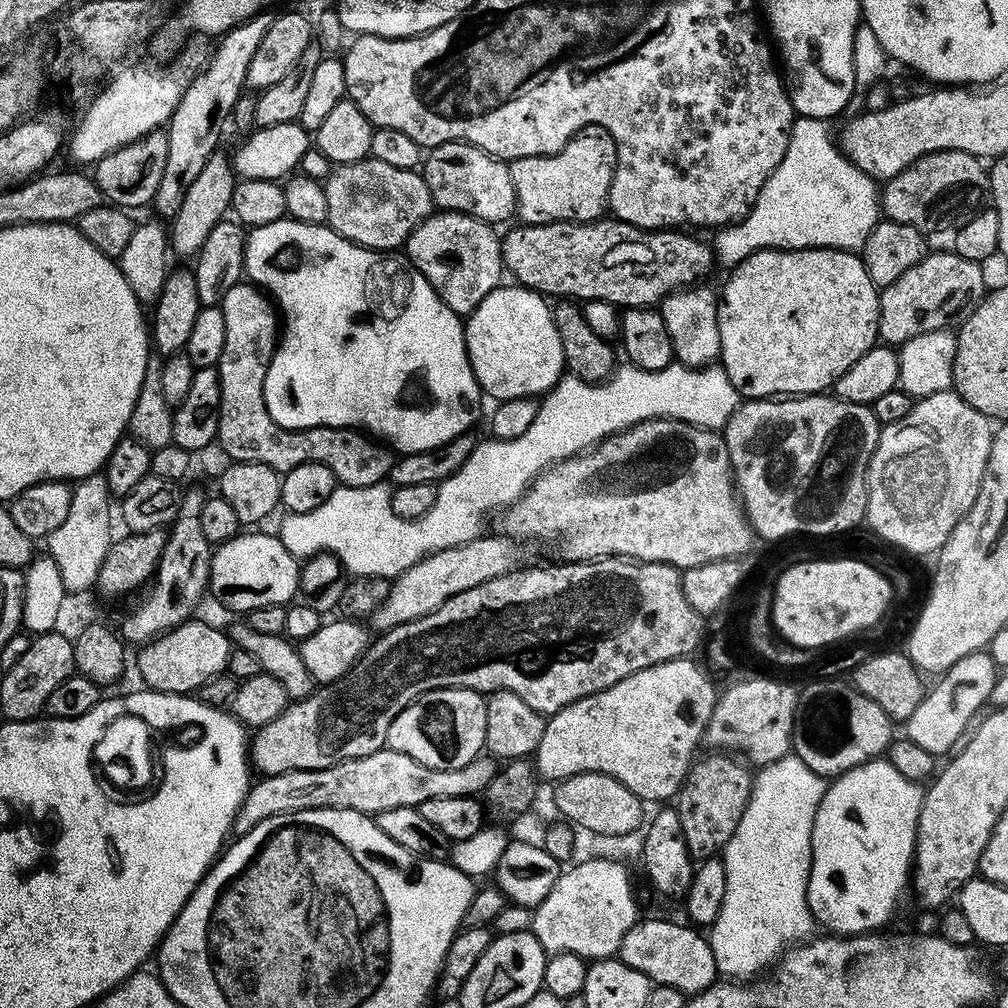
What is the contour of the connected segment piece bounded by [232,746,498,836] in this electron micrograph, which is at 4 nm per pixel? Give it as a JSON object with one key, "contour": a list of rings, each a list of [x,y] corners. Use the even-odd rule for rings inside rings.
{"contour":[[[387,746],[378,749],[374,754],[366,754],[362,758],[343,760],[322,770],[290,770],[273,776],[261,775],[260,781],[253,783],[244,796],[240,808],[236,811],[236,821],[232,823],[232,832],[236,836],[246,835],[251,828],[258,826],[266,818],[274,818],[282,814],[290,814],[298,810],[311,808],[345,808],[365,814],[375,814],[394,810],[395,808],[419,808],[426,798],[450,798],[451,796],[476,796],[483,793],[485,786],[496,776],[497,761],[491,755],[481,754],[458,770],[434,770],[430,766],[422,766],[410,754],[402,754]]]}

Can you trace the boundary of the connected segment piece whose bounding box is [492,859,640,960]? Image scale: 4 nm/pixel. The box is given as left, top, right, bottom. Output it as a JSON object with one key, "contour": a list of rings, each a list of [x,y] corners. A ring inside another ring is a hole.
{"contour":[[[594,859],[590,862],[584,862],[584,864],[571,865],[561,873],[558,882],[550,890],[550,894],[534,907],[531,914],[529,909],[520,905],[505,905],[501,914],[498,914],[493,921],[493,927],[501,935],[530,929],[538,938],[540,945],[550,954],[570,952],[587,960],[609,959],[619,951],[622,938],[625,937],[630,926],[636,923],[640,914],[627,869],[629,867],[625,863],[610,859]]]}

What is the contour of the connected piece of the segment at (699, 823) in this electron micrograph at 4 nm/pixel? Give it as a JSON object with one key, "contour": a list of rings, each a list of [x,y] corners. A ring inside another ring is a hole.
{"contour":[[[732,754],[708,755],[712,756],[701,755],[689,768],[684,785],[674,800],[678,818],[682,818],[688,852],[696,862],[710,860],[723,853],[726,842],[730,842],[734,830],[738,830],[738,822],[752,797],[754,776],[743,759]],[[715,808],[716,816],[712,816]]]}

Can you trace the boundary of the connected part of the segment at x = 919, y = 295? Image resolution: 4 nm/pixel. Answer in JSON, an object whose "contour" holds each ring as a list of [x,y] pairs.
{"contour":[[[929,251],[898,282],[890,282],[880,292],[880,330],[879,339],[889,346],[905,344],[918,334],[930,330],[948,328],[952,315],[965,304],[971,310],[984,299],[984,272],[975,260],[967,260],[956,255],[955,251]]]}

